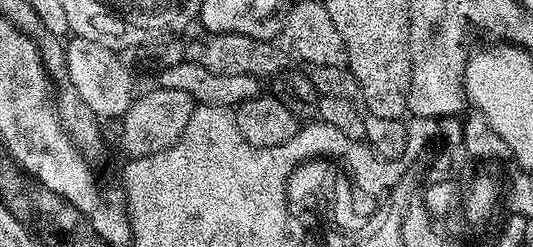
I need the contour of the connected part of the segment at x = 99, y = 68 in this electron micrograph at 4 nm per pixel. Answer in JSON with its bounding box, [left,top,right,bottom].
[64,35,134,121]

